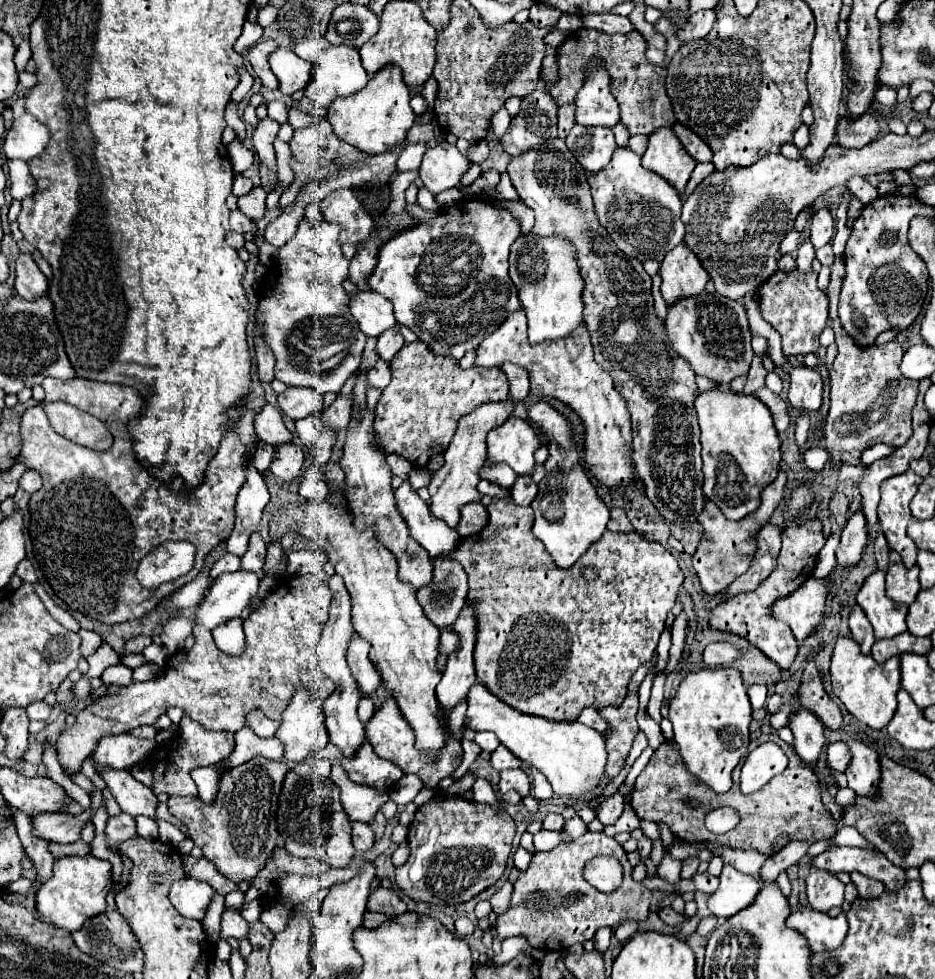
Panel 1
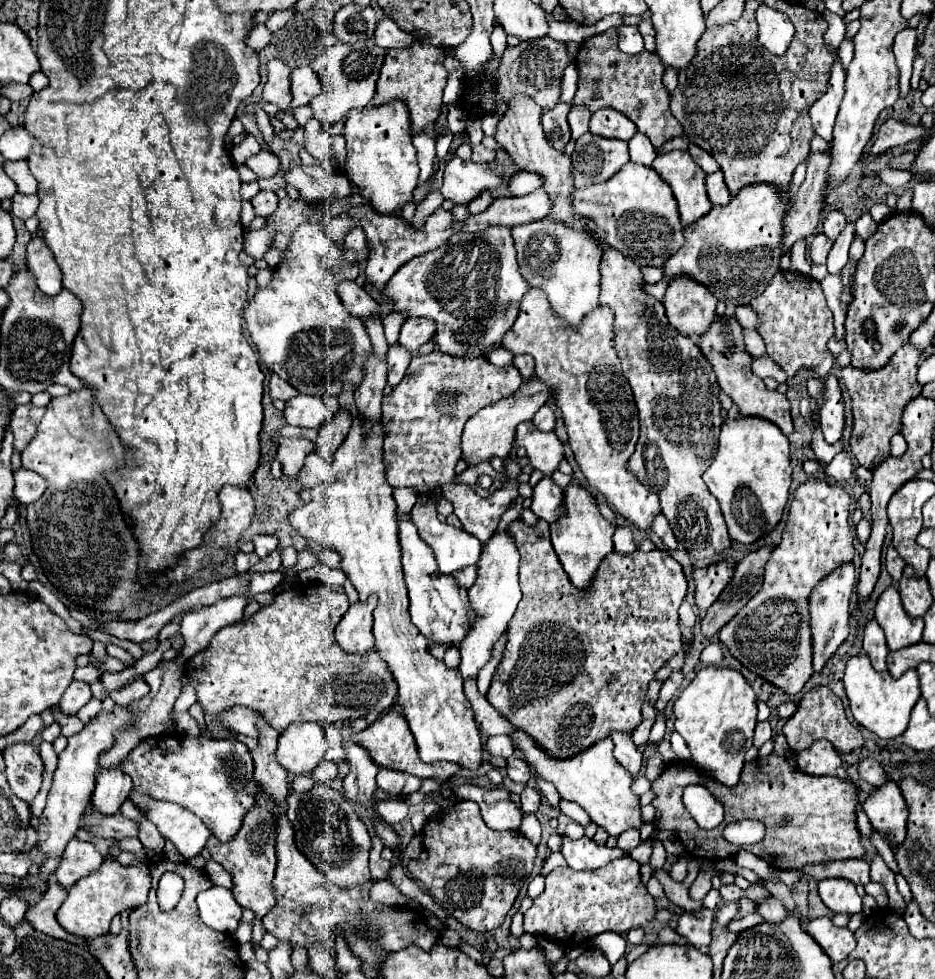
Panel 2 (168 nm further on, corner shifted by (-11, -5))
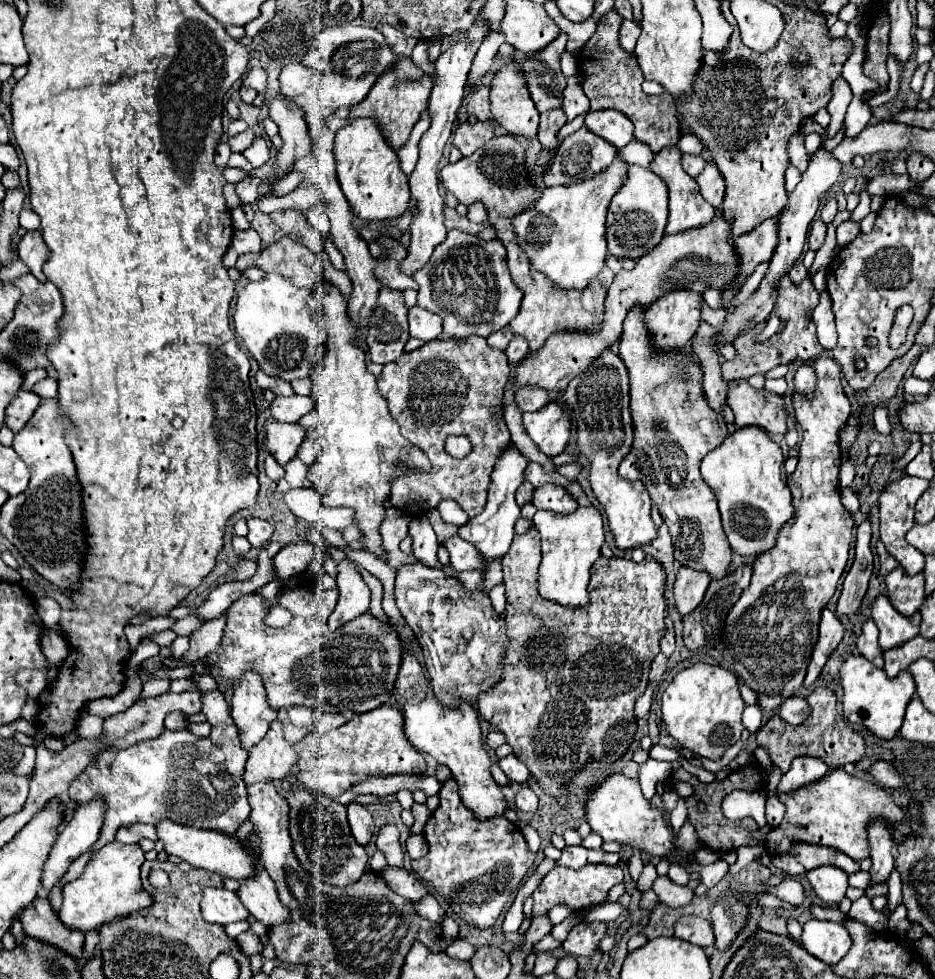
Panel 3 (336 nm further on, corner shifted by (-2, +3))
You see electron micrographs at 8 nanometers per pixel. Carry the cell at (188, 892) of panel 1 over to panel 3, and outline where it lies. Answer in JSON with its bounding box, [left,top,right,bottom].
[200,888,248,926]

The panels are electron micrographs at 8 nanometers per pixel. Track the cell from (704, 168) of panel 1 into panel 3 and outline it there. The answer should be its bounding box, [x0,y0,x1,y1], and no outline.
[696,162,724,208]

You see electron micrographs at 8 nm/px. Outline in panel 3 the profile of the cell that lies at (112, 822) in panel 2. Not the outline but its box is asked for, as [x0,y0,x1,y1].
[116,824,158,844]

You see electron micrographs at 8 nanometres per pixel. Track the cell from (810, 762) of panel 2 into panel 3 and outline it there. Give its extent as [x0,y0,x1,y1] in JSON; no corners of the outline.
[778,756,830,792]

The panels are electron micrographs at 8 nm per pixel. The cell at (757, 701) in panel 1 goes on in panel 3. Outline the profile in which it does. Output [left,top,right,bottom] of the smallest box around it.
[744,704,762,734]

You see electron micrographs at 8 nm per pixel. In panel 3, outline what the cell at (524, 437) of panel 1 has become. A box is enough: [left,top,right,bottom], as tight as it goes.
[522,404,570,456]

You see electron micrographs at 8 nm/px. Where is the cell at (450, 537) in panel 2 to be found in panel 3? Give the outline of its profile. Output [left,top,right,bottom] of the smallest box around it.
[442,536,480,570]

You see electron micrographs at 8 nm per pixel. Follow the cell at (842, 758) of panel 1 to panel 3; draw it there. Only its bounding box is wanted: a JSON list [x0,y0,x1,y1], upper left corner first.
[868,760,904,788]

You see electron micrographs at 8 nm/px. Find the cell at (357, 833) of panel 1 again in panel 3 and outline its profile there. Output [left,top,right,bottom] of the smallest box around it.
[378,866,428,902]

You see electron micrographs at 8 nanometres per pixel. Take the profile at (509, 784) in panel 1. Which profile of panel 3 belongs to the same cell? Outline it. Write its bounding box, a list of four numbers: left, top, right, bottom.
[514,786,538,812]

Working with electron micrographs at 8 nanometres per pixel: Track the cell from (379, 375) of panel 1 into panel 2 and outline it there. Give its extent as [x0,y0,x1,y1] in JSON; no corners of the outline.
[387,344,411,386]

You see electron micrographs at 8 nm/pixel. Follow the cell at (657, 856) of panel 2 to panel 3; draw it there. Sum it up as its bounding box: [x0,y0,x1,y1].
[636,862,656,892]

